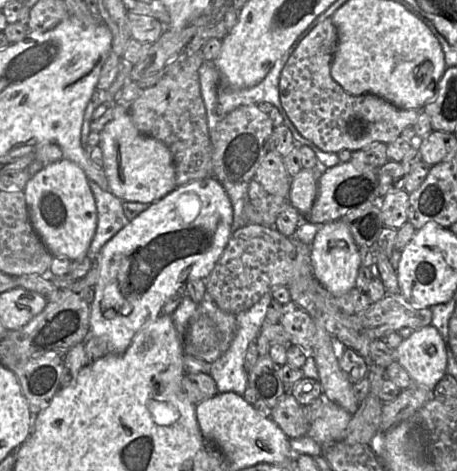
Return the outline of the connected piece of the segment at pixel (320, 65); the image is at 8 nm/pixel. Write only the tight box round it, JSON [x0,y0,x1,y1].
[279,17,419,153]

